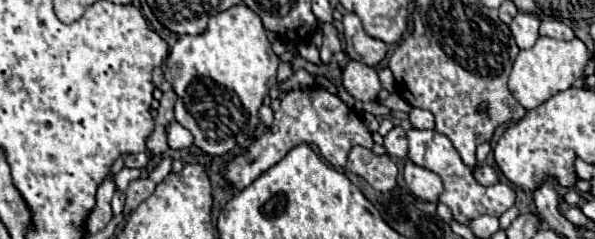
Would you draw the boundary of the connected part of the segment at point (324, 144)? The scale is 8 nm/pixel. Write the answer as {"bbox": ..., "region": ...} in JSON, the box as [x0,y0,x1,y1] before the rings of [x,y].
{"bbox":[224,87,374,191],"region":[[[312,87],[306,91],[288,91],[282,97],[280,109],[274,113],[274,123],[270,129],[266,129],[258,139],[254,139],[240,155],[230,159],[224,167],[224,179],[236,189],[242,191],[248,187],[260,173],[274,167],[292,147],[306,143],[316,145],[320,155],[334,167],[344,167],[348,159],[348,151],[354,145],[362,145],[366,149],[372,149],[374,141],[370,131],[364,127],[360,115],[352,111],[340,97]]]}

